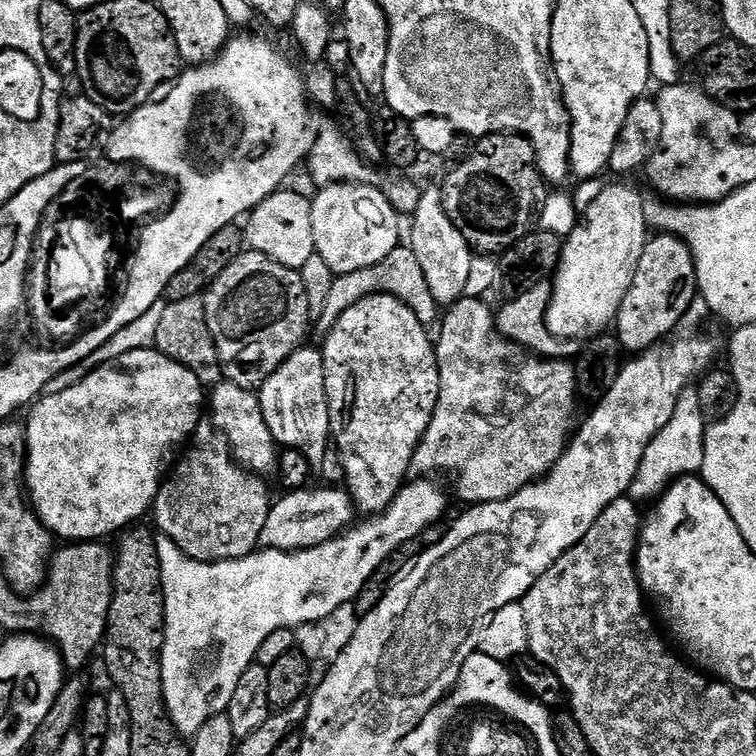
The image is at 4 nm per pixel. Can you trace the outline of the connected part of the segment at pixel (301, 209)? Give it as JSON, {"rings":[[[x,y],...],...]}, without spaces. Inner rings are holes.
{"rings":[[[277,190],[274,195],[267,196],[257,208],[248,213],[246,244],[251,251],[266,254],[274,262],[298,270],[306,266],[311,256],[316,255],[314,228],[310,226],[312,201],[300,192],[284,191]]]}

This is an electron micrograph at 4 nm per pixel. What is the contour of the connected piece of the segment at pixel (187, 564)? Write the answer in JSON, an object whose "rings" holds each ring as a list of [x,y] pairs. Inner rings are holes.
{"rings":[[[416,478],[413,481],[413,484],[412,481],[405,483],[404,487],[400,489],[400,493],[389,502],[388,509],[385,512],[365,519],[368,520],[365,524],[358,525],[359,523],[357,523],[355,526],[349,527],[343,534],[336,536],[333,540],[328,540],[322,546],[314,546],[301,552],[279,552],[273,548],[264,548],[250,553],[249,556],[242,557],[241,560],[220,560],[217,564],[207,564],[182,554],[182,550],[178,550],[178,546],[170,537],[163,534],[156,536],[156,549],[158,550],[162,590],[164,591],[164,645],[160,647],[160,681],[162,682],[162,694],[164,695],[164,711],[168,717],[169,725],[177,733],[180,731],[181,734],[179,733],[179,735],[181,737],[191,738],[196,736],[198,730],[202,730],[202,726],[206,726],[206,722],[210,722],[210,718],[227,713],[230,698],[234,698],[234,689],[237,688],[238,682],[242,679],[242,674],[246,674],[248,667],[257,663],[258,648],[262,645],[262,642],[265,642],[266,638],[269,638],[270,634],[283,628],[295,630],[304,623],[318,622],[320,619],[332,614],[343,603],[355,601],[358,590],[362,590],[362,586],[366,586],[370,574],[374,574],[378,570],[378,566],[382,566],[382,562],[386,562],[386,558],[390,558],[390,554],[394,554],[394,550],[398,550],[398,546],[418,538],[418,534],[422,534],[422,530],[441,523],[442,517],[440,515],[448,508],[448,500],[444,497],[443,490],[438,485],[432,484],[436,482],[428,478]]]}

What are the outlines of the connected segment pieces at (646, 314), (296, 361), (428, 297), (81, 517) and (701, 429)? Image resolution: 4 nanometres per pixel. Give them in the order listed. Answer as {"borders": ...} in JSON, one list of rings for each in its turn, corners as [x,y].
{"borders":[[[[653,235],[638,258],[630,290],[626,290],[626,298],[620,303],[620,313],[614,321],[614,335],[619,347],[625,353],[632,352],[628,354],[639,354],[657,347],[661,341],[673,335],[671,332],[676,327],[681,327],[687,308],[697,296],[696,267],[688,245],[678,236]]],[[[319,347],[296,349],[258,390],[266,426],[277,445],[298,450],[313,466],[322,462],[322,454],[330,447],[330,410],[326,402],[324,354]]],[[[401,246],[390,250],[382,262],[374,262],[374,266],[366,266],[366,270],[354,270],[354,274],[342,274],[336,276],[334,286],[330,286],[330,294],[326,298],[326,307],[322,310],[322,318],[314,321],[314,328],[320,331],[321,337],[330,334],[334,322],[350,310],[350,306],[358,306],[362,298],[371,296],[393,296],[414,310],[414,318],[422,322],[425,326],[432,326],[441,319],[442,308],[436,303],[436,299],[430,294],[430,288],[426,283],[426,278],[422,275],[422,268],[418,266],[418,260],[414,258],[411,247]]],[[[155,347],[143,348],[142,350],[134,350],[130,354],[122,354],[116,360],[112,360],[108,364],[103,364],[101,368],[99,368],[98,370],[94,370],[86,378],[82,378],[82,382],[78,382],[74,386],[70,386],[70,390],[62,390],[62,394],[50,394],[49,396],[41,395],[39,399],[37,399],[35,403],[31,405],[30,411],[32,411],[32,413],[29,414],[28,420],[26,419],[26,431],[28,433],[28,458],[24,465],[24,483],[26,485],[26,495],[30,501],[30,507],[32,511],[35,512],[36,517],[39,518],[41,523],[47,526],[49,532],[52,533],[53,537],[60,539],[61,536],[61,538],[64,539],[64,542],[100,542],[103,541],[105,538],[108,538],[104,536],[114,535],[113,537],[115,537],[117,534],[123,533],[125,529],[127,529],[129,526],[135,525],[137,521],[139,521],[136,520],[139,518],[139,516],[144,516],[147,514],[147,512],[149,515],[150,509],[156,503],[156,496],[160,492],[160,486],[162,483],[162,472],[160,476],[160,467],[162,467],[163,464],[167,462],[168,455],[170,455],[171,452],[179,446],[179,444],[181,444],[181,446],[184,446],[189,443],[192,433],[196,431],[196,428],[202,422],[202,416],[200,416],[200,407],[202,407],[203,404],[205,407],[205,385],[200,384],[198,382],[198,378],[194,378],[194,374],[190,374],[190,370],[186,370],[186,366],[182,366],[178,362],[174,362],[166,354],[157,352]]],[[[694,386],[684,388],[676,400],[672,419],[654,436],[642,454],[634,482],[628,488],[629,499],[637,504],[655,501],[673,481],[699,473],[705,458],[705,431],[706,421],[699,406],[697,390]]]]}

